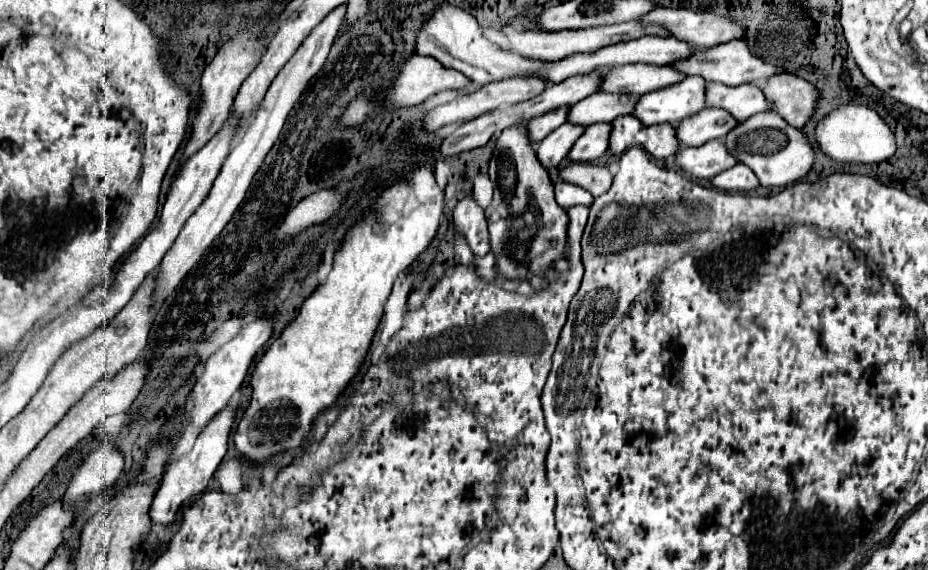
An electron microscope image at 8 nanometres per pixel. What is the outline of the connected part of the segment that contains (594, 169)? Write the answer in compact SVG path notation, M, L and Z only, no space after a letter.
M573 162L561 170L561 178L565 182L577 184L593 194L593 198L605 194L611 186L611 172L605 166L599 164L587 164L587 162Z

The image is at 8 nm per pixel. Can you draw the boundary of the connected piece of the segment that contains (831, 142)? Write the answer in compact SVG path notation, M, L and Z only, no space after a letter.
M837 106L815 126L817 146L825 156L835 162L847 164L873 164L883 162L895 154L895 138L891 128L879 118L879 114L867 106Z

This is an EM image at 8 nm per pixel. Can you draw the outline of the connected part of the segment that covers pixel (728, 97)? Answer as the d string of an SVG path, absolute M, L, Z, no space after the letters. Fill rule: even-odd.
M709 82L705 86L707 106L727 110L737 122L747 120L757 112L771 110L771 104L765 100L761 88L757 84L741 84L741 86L725 86Z

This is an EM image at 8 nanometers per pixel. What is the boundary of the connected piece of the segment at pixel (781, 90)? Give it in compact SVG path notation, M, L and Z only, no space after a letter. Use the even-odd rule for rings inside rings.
M775 74L763 86L767 100L773 102L773 112L777 112L785 122L801 128L811 116L819 92L813 84L793 74Z

